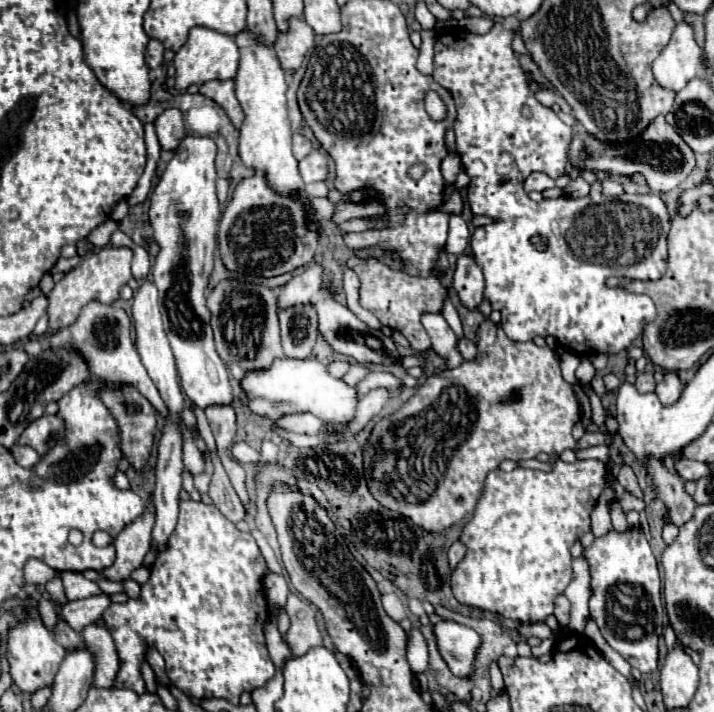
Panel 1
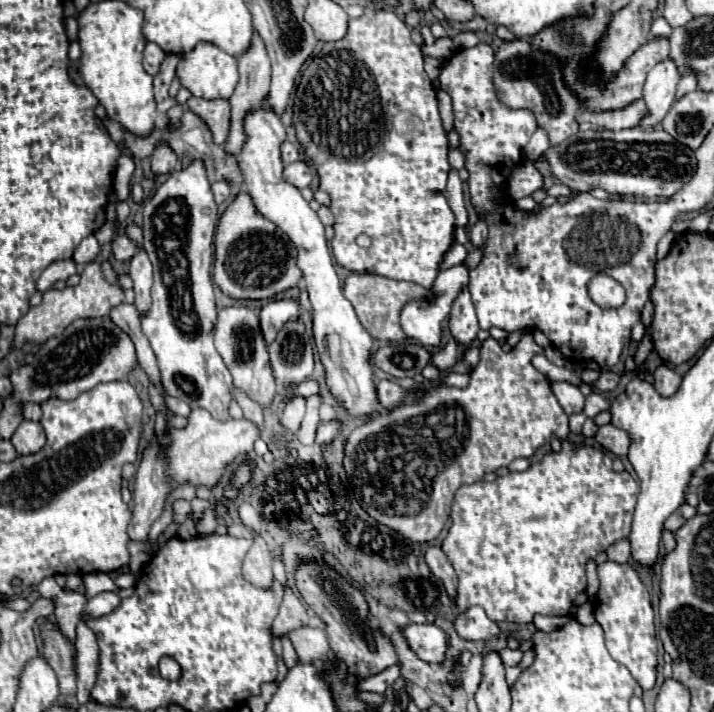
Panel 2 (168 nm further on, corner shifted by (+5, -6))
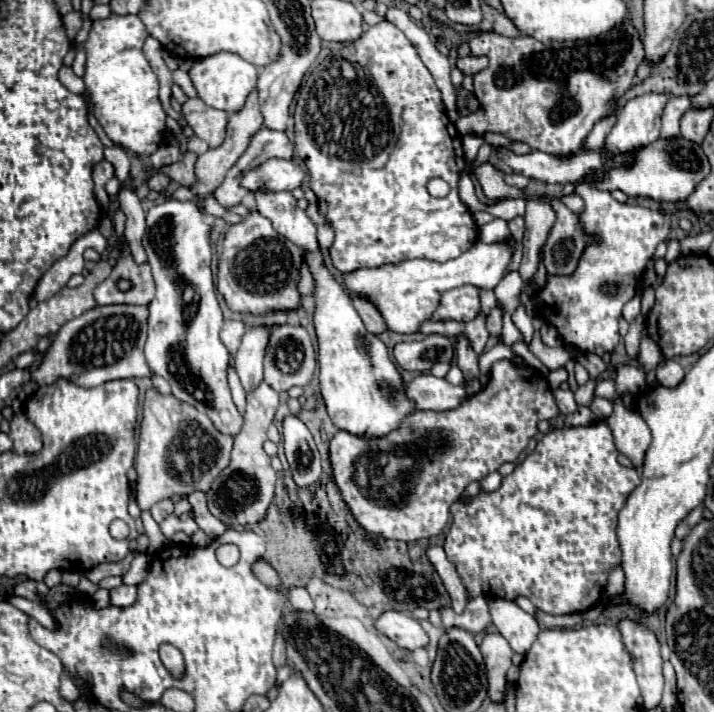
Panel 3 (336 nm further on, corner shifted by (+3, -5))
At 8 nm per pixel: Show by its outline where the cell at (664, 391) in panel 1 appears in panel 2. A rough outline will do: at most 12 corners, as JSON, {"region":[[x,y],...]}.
{"region":[[664,363],[654,371],[654,387],[664,397],[674,395],[682,377]]}

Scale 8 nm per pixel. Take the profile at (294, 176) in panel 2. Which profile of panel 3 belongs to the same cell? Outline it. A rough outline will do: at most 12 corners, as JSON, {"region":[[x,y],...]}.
{"region":[[272,158],[248,170],[242,186],[254,192],[294,190],[304,180],[296,162]]}

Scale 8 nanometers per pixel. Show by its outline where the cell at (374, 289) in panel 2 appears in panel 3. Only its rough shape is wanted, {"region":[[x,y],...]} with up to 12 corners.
{"region":[[352,296],[368,332],[388,330],[380,310],[362,296]]}

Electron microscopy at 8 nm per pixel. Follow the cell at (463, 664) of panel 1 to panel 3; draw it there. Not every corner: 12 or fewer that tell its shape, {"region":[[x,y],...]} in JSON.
{"region":[[384,612],[376,630],[410,652],[428,646],[420,622]]}

